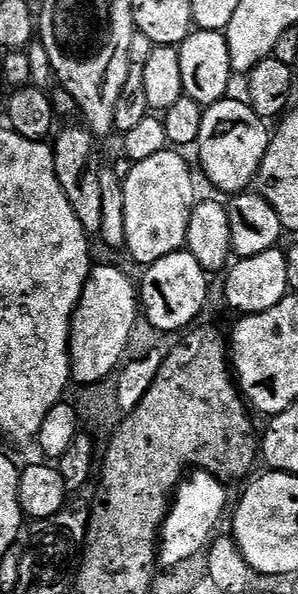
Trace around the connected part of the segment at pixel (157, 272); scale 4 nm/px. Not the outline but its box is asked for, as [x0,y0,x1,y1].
[138,250,209,332]

